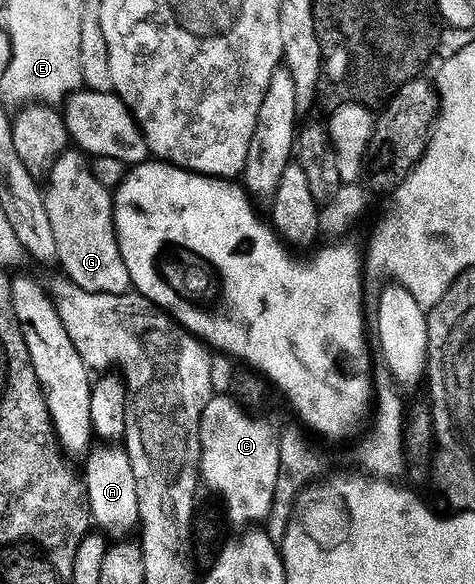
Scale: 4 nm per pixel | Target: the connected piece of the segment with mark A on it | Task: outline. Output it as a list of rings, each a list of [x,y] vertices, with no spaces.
[[[106,446],[95,451],[93,449],[86,457],[82,481],[85,486],[85,497],[89,506],[91,521],[102,529],[109,537],[125,537],[139,525],[137,488],[134,472],[131,471],[128,452],[124,447]]]

